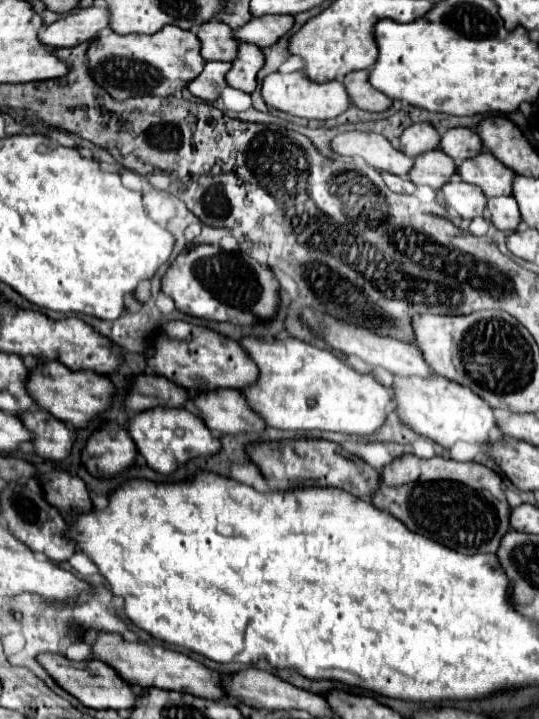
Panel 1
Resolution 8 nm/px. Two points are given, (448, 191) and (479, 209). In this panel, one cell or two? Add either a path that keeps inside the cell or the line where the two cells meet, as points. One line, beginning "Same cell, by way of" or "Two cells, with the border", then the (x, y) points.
Same cell, by way of (479, 205)

